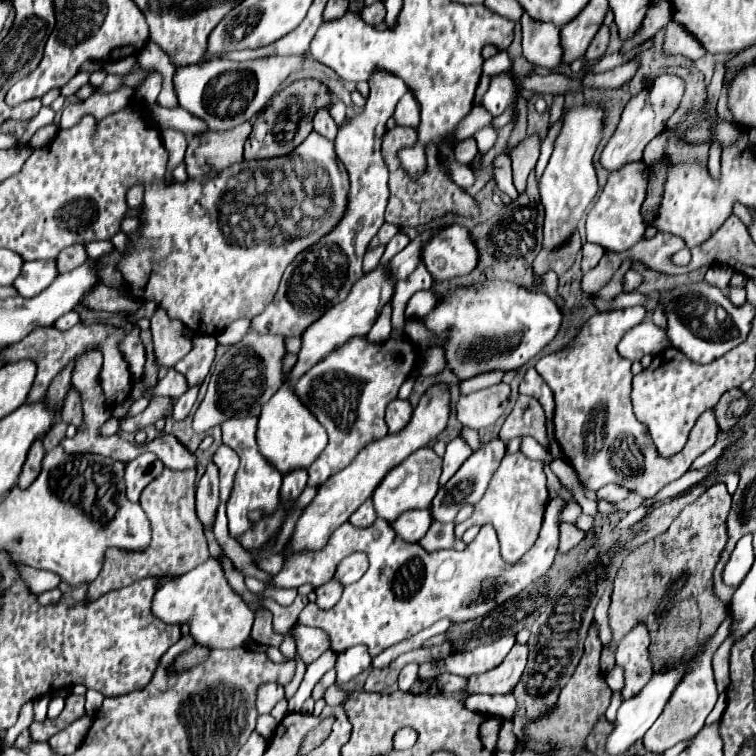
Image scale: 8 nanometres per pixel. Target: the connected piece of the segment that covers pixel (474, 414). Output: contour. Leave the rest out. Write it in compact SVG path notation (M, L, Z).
M497 383L487 389L463 395L457 401L457 419L463 423L463 427L475 431L489 427L503 415L509 395L511 387L507 383Z

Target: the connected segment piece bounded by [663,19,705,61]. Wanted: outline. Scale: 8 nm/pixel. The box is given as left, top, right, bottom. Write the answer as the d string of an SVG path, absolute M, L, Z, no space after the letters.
M671 19L669 27L667 27L667 33L665 33L665 43L663 43L663 53L673 57L673 55L683 55L691 61L697 61L699 57L705 55L705 49L703 45L691 35L685 31L685 27L681 27L679 23L675 23Z

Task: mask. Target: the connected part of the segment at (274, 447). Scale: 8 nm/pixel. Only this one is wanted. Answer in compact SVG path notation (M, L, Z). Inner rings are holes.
M283 383L265 409L259 415L257 427L257 447L259 453L279 469L281 475L287 475L293 469L309 469L309 465L323 453L327 445L327 433L323 425L305 409L299 397L293 391L293 383Z

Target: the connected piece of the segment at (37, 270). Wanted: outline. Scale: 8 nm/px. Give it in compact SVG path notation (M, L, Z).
M27 261L21 269L21 277L13 283L21 297L39 295L55 277L57 277L57 261Z

